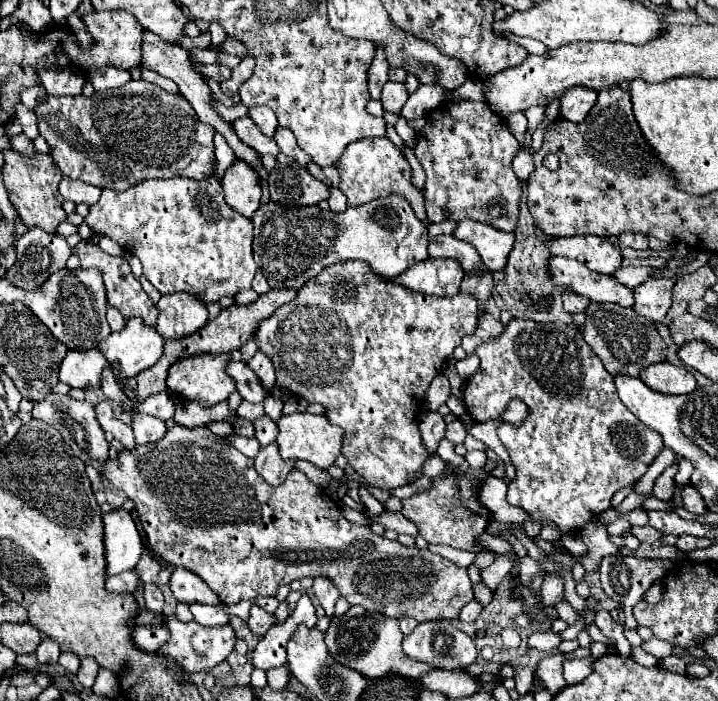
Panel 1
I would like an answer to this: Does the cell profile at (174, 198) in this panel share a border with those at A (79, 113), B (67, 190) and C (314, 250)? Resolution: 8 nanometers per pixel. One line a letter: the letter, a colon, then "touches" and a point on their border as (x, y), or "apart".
A: touches (161, 178)
B: touches (98, 198)
C: touches (252, 244)

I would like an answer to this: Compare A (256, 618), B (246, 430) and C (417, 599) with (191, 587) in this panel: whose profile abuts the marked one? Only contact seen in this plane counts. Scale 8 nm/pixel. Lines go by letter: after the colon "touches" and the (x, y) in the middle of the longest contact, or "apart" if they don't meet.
A: apart
B: apart
C: touches (202, 579)

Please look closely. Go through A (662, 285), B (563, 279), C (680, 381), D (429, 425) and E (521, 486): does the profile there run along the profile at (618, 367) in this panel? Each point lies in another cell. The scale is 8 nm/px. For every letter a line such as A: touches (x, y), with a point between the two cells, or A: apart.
A: touches (643, 317)
B: touches (612, 303)
C: touches (649, 365)
D: apart
E: touches (594, 352)

